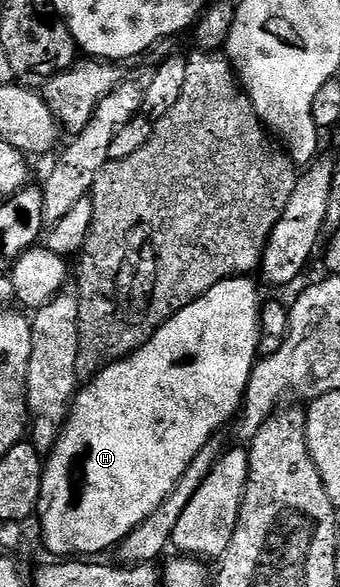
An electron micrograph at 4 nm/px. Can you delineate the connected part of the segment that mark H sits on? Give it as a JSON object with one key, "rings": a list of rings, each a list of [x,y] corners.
{"rings":[[[230,278],[211,286],[207,294],[203,294],[191,306],[179,310],[168,322],[159,329],[149,341],[141,347],[138,352],[126,356],[124,360],[116,360],[106,368],[102,368],[92,380],[88,381],[78,391],[72,408],[69,409],[69,419],[65,427],[61,429],[61,437],[53,451],[48,453],[43,467],[45,473],[41,479],[41,497],[37,503],[36,515],[41,516],[41,536],[45,539],[45,548],[54,552],[57,558],[93,558],[96,552],[105,552],[116,549],[117,545],[125,539],[135,526],[143,523],[148,516],[156,510],[161,503],[175,490],[179,478],[191,466],[195,454],[203,450],[203,446],[213,437],[222,431],[225,423],[232,421],[238,415],[239,409],[245,398],[245,391],[249,385],[249,379],[253,373],[253,365],[259,359],[257,347],[261,337],[261,306],[263,296],[257,293],[255,285],[249,278]]]}

